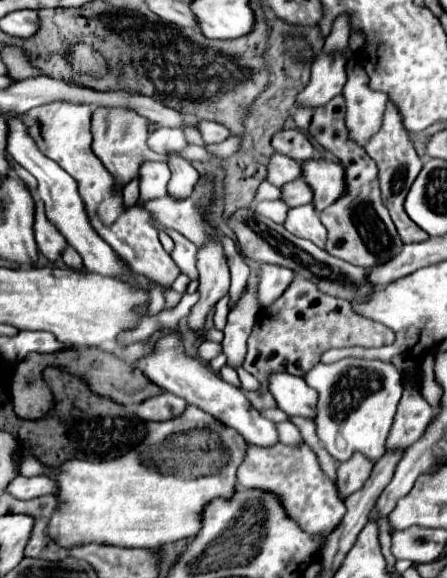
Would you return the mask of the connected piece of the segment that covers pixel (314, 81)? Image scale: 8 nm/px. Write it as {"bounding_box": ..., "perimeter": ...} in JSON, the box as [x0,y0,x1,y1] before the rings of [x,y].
{"bounding_box":[294,54,346,108],"perimeter":[[[318,54],[318,64],[312,64],[308,86],[296,96],[294,106],[320,108],[326,106],[334,96],[342,94],[346,84],[346,62],[340,54],[326,56]]]}

